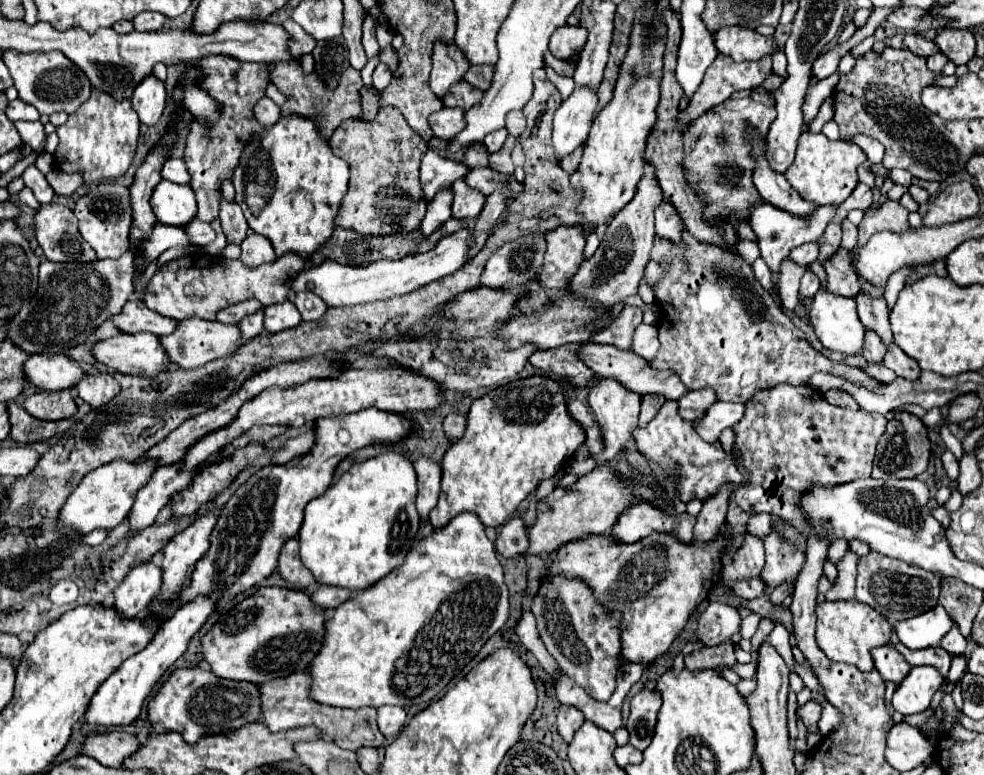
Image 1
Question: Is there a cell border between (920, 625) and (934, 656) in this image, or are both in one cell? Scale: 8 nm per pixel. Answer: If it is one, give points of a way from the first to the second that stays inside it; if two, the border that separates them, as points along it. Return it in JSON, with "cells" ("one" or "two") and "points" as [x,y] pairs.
{"cells":"two","points":[[899,642],[903,644],[903,646],[906,646],[911,650],[922,650],[923,648],[930,648],[931,646],[940,645]]}

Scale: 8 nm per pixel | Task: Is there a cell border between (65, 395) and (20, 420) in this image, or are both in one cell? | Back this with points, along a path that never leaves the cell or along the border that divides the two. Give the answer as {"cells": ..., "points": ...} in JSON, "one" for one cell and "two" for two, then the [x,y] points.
{"cells":"two","points":[[23,405],[23,408],[28,413],[31,413],[31,416],[39,420],[56,422],[71,419],[72,417],[77,418]]}

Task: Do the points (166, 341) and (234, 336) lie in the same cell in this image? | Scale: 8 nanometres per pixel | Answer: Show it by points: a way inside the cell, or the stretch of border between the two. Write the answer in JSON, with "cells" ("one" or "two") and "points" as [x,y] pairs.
{"cells":"one","points":[[178,337]]}

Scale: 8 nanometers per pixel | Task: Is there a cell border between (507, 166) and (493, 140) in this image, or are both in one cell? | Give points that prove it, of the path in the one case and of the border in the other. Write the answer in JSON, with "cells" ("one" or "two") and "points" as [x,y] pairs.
{"cells":"two","points":[[489,153],[495,153],[501,150],[501,148],[504,146],[504,143],[506,142],[506,139],[508,138],[508,135]]}

